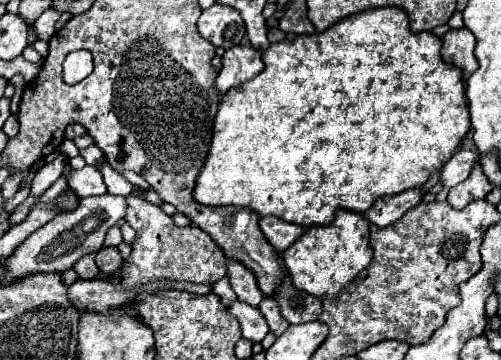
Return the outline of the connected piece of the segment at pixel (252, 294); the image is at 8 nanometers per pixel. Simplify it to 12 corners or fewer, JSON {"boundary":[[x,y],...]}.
{"boundary":[[228,261],[228,275],[238,301],[258,307],[262,291],[254,273]]}

